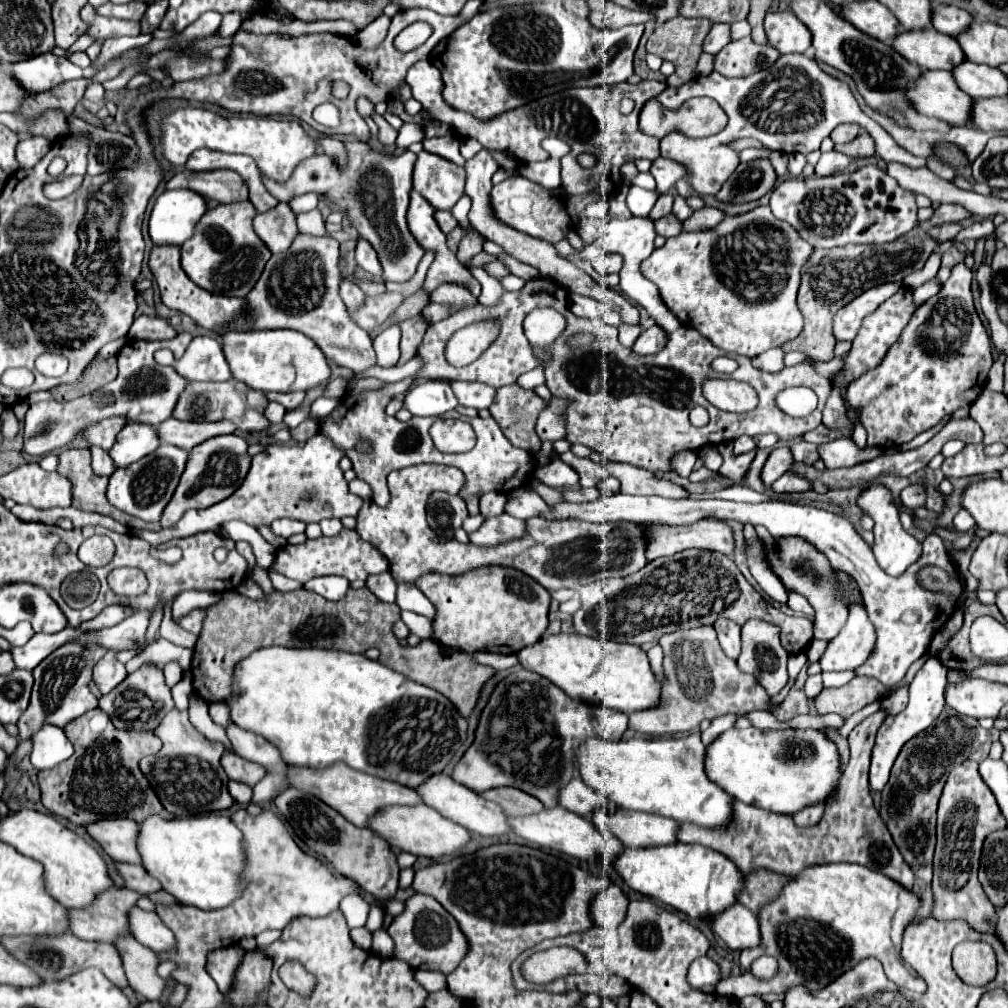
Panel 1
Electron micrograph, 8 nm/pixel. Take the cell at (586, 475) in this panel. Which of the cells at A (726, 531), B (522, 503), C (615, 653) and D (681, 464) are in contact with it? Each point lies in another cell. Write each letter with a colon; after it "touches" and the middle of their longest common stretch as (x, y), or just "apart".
A: apart
B: apart
C: apart
D: apart

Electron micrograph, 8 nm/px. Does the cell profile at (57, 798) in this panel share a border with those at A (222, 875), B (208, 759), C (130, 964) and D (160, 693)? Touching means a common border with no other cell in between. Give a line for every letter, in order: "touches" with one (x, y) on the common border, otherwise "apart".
A: touches (150, 816)
B: touches (143, 772)
C: apart
D: touches (121, 729)

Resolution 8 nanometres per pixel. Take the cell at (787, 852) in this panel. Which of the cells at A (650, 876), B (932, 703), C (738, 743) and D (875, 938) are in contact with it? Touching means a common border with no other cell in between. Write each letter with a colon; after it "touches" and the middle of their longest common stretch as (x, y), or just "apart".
A: touches (715, 850)
B: touches (871, 753)
C: touches (762, 808)
D: touches (857, 864)

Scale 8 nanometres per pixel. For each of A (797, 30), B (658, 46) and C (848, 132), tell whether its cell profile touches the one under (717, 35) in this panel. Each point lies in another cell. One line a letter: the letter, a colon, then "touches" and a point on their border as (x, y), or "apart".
A: apart
B: touches (705, 37)
C: apart

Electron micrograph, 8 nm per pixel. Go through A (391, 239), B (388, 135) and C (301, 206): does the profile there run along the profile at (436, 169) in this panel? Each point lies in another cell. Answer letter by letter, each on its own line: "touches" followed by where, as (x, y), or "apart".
A: touches (412, 171)
B: apart
C: apart

